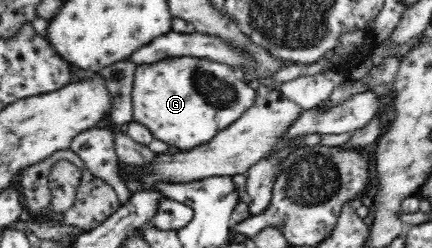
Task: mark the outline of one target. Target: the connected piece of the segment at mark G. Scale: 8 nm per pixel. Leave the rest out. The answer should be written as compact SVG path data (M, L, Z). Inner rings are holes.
M190 56L166 58L153 64L137 65L132 117L147 127L153 138L187 153L207 145L220 130L241 118L254 105L257 96L256 90L227 64Z

